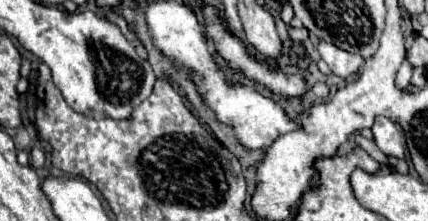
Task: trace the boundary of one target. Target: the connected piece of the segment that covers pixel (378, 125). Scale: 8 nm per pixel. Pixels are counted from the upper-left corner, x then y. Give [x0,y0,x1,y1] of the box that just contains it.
[372,116,404,160]

